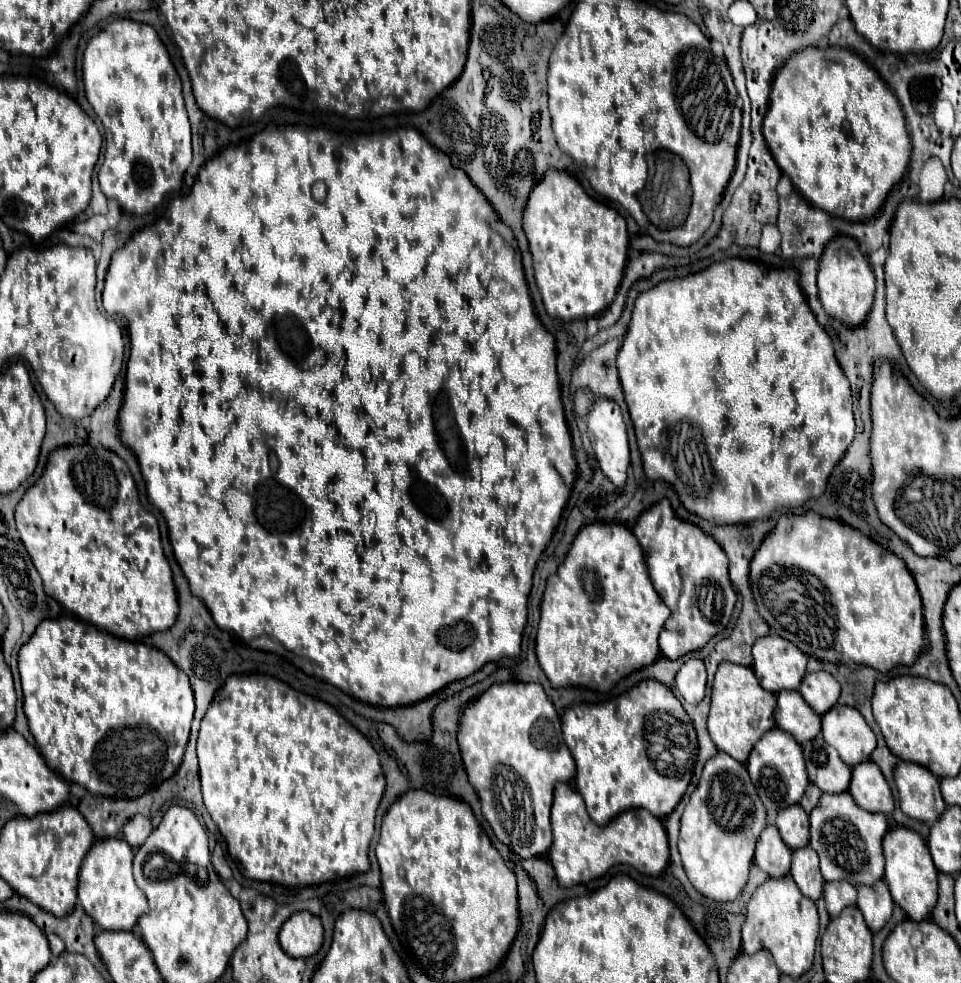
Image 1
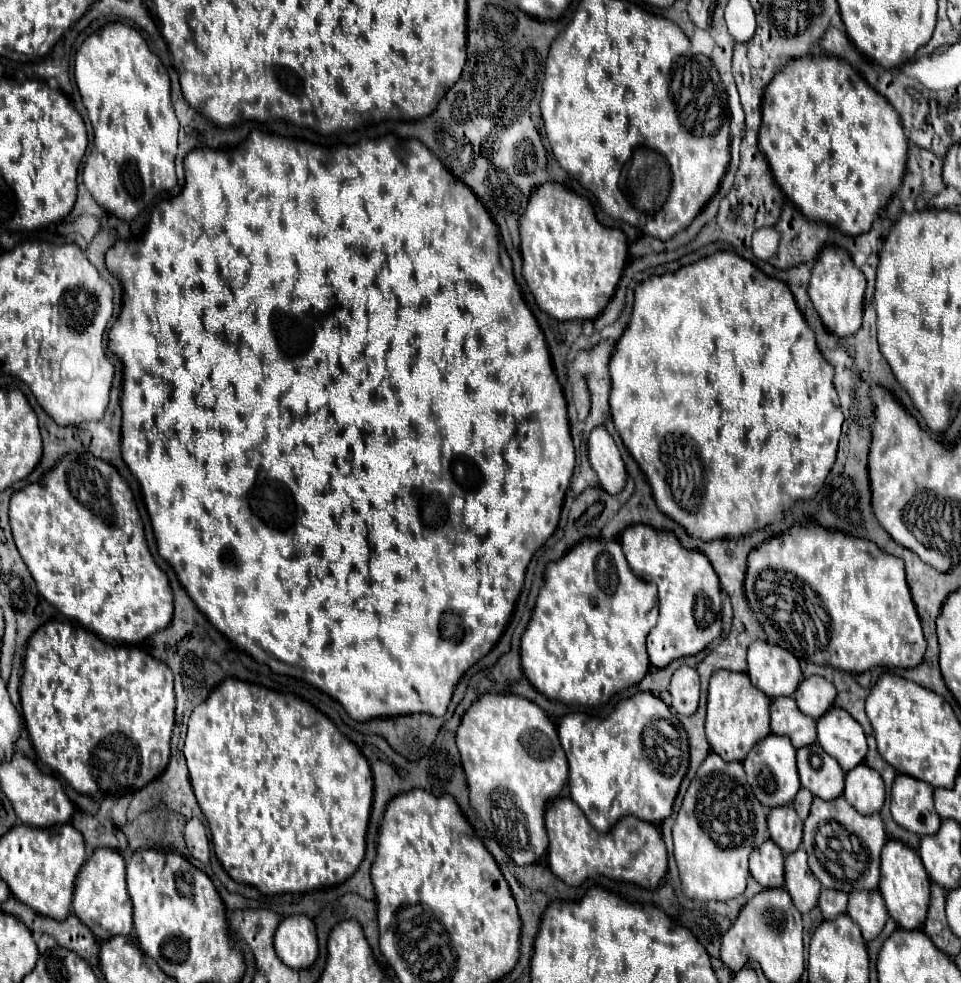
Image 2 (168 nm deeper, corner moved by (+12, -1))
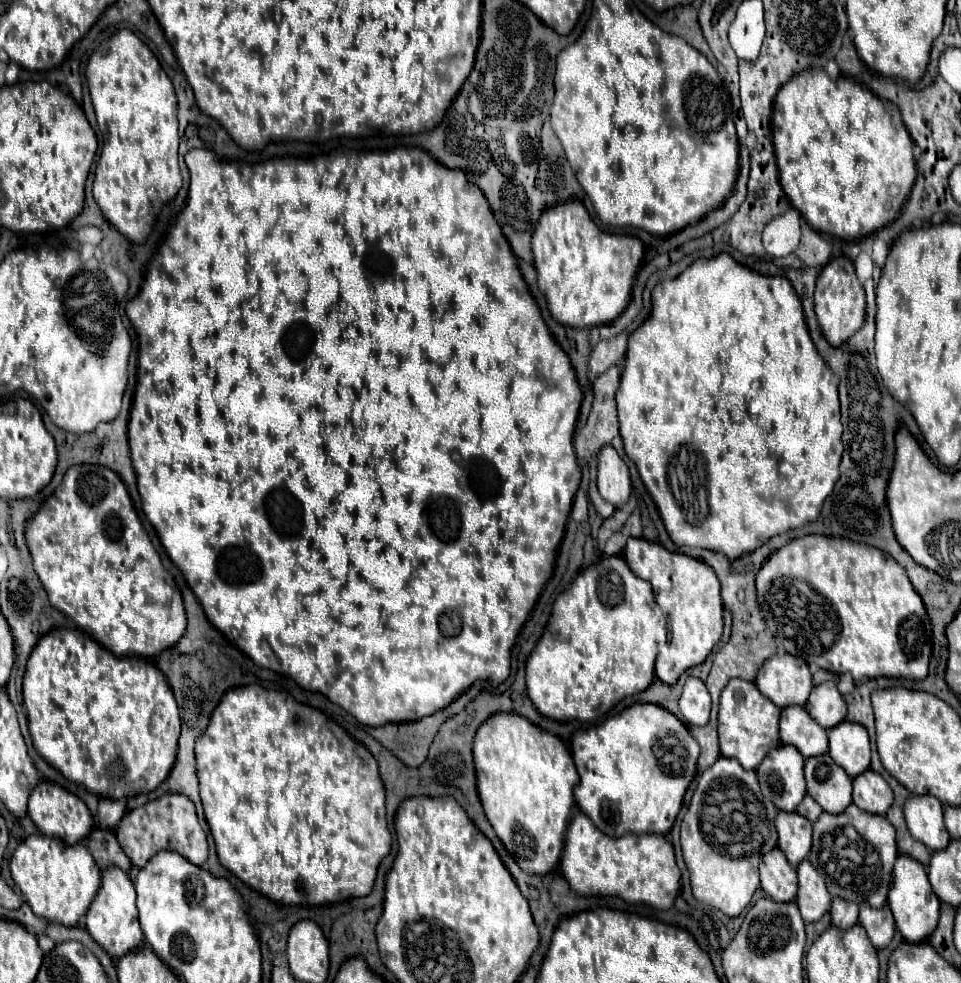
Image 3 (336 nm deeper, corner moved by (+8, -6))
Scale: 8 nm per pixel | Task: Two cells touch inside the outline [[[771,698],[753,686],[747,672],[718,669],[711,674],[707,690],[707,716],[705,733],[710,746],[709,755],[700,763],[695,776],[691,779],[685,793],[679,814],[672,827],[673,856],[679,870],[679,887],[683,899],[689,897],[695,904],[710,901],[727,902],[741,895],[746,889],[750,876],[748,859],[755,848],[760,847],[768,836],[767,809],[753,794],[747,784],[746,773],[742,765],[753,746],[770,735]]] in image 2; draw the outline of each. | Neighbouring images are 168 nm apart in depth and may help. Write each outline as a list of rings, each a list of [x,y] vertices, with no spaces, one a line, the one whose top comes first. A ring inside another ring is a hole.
[[[718,669],[711,674],[707,690],[705,733],[710,752],[727,762],[745,760],[753,746],[770,735],[771,698],[753,686],[747,672]]]
[[[709,752],[700,763],[695,776],[691,779],[685,798],[679,807],[679,814],[672,827],[673,856],[679,870],[679,887],[683,899],[689,897],[695,904],[710,901],[727,902],[741,895],[746,889],[747,878],[750,876],[748,859],[755,848],[760,847],[768,836],[767,809],[753,794],[747,784],[746,773],[742,762],[727,762],[716,753]]]

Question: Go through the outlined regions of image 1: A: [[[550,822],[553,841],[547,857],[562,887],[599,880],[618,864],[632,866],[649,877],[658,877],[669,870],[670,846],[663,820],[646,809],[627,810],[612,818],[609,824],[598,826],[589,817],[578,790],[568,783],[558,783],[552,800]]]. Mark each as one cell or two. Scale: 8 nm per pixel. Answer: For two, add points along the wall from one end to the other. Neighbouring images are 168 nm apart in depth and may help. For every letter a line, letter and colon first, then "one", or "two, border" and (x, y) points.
A: one

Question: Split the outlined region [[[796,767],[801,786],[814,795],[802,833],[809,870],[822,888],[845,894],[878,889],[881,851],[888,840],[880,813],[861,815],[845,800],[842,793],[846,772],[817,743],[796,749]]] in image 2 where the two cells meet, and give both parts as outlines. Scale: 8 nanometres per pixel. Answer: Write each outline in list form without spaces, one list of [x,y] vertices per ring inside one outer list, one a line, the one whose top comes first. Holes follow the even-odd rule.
[[[817,743],[796,749],[796,767],[801,786],[811,791],[814,797],[830,801],[842,795],[846,772],[843,772],[837,760],[833,760],[833,757],[827,755],[827,752],[823,751],[823,748]]]
[[[843,795],[830,801],[814,797],[809,815],[804,819],[802,847],[808,855],[809,870],[822,888],[845,894],[878,889],[881,851],[887,840],[880,813],[861,815]]]

